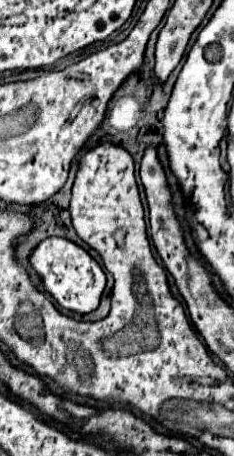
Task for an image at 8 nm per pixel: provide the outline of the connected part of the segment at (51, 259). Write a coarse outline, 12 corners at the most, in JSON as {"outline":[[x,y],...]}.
{"outline":[[62,237],[32,251],[30,265],[60,307],[98,309],[106,275]]}

